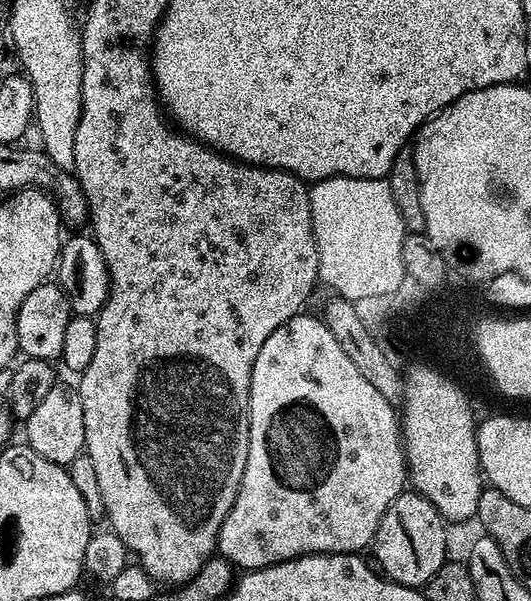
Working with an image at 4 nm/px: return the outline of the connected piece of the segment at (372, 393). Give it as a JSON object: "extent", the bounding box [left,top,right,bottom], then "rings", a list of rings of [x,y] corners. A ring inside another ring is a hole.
{"extent":[218,311,409,571],"rings":[[[307,311],[299,316],[281,323],[265,344],[253,363],[251,376],[251,422],[249,423],[249,459],[245,463],[245,475],[241,475],[241,487],[237,491],[237,499],[233,507],[229,507],[229,515],[225,515],[225,523],[221,523],[218,556],[226,558],[238,570],[250,571],[264,569],[282,561],[292,561],[294,557],[312,557],[315,553],[359,553],[375,540],[375,532],[393,499],[397,499],[409,485],[407,471],[407,452],[403,449],[403,430],[401,417],[396,406],[361,371],[357,371],[357,363],[345,355],[345,347],[337,343],[337,335],[329,331],[326,321],[318,316],[310,317]]]}

